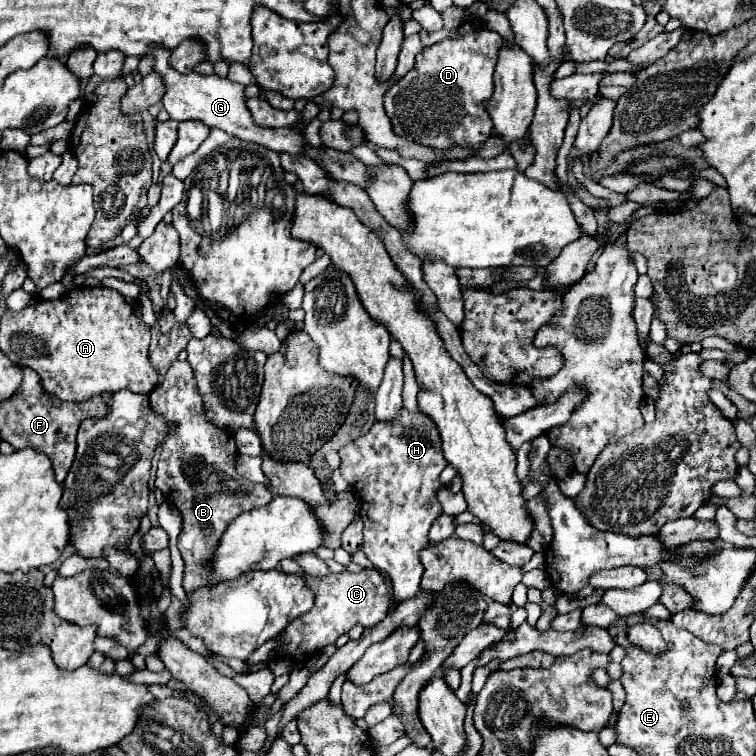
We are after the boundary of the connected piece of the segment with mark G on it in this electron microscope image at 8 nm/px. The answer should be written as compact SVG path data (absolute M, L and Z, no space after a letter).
M151 46L151 50L147 54L153 56L153 72L159 72L159 76L165 82L165 94L163 94L161 102L173 120L177 120L177 122L199 120L199 122L207 124L209 128L221 128L227 134L233 134L247 142L257 142L269 150L289 152L291 156L303 156L305 140L303 140L301 132L293 132L289 128L277 128L277 130L261 128L251 120L251 114L245 106L245 94L243 94L245 86L229 82L227 78L221 78L217 74L207 76L207 78L203 78L203 76L189 78L187 74L181 74L169 66L171 50L163 50L161 46Z

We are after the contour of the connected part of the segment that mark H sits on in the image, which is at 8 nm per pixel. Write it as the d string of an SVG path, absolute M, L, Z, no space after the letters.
M403 412L399 422L393 426L375 422L365 436L343 446L339 454L343 460L341 464L343 478L355 488L355 492L361 496L361 502L363 502L363 516L365 516L363 536L365 538L363 538L361 550L375 564L377 570L389 576L391 594L395 602L413 598L419 592L419 582L423 576L419 550L429 544L427 532L433 520L443 512L435 498L435 490L441 486L439 474L447 466L447 460L443 458L443 452L441 452L441 438L439 438L437 426L433 424L433 420L429 420L429 416L423 416L421 412Z

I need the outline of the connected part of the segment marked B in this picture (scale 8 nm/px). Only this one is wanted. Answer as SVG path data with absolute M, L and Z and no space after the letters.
M175 360L171 364L161 386L151 392L151 408L155 414L165 418L169 428L167 438L161 442L155 486L165 494L165 500L181 512L183 530L179 534L177 548L185 560L183 588L185 592L193 592L201 586L215 584L215 580L209 580L205 560L215 552L225 526L241 512L269 504L273 494L263 484L241 482L241 476L235 472L235 440L229 432L205 418L203 400L187 362Z

